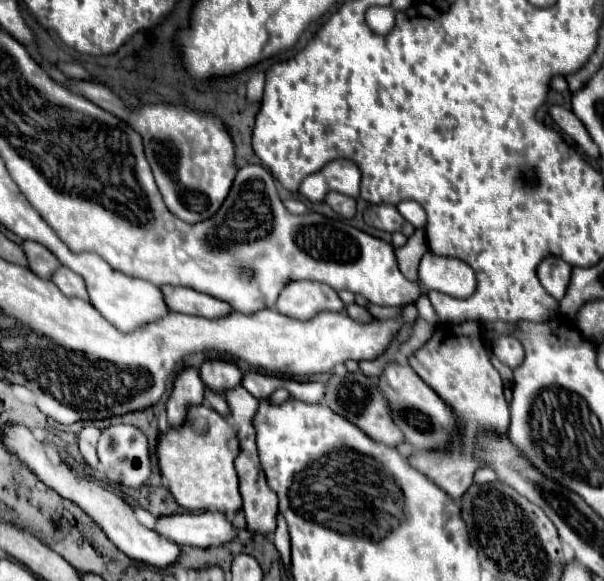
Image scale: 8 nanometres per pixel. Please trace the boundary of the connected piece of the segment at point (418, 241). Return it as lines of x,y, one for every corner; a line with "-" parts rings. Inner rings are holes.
417,229
403,247
395,247
399,269
407,279
417,279
417,267
425,251
427,251
427,243
423,229

